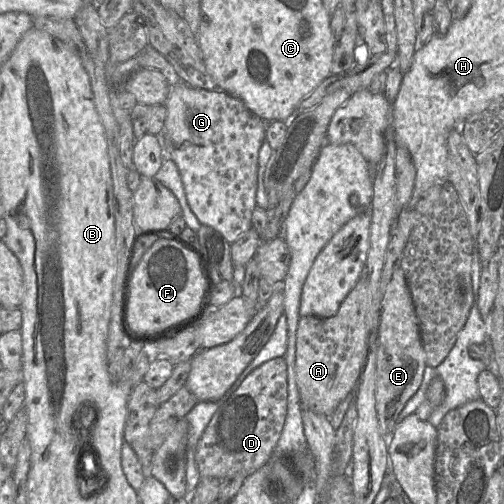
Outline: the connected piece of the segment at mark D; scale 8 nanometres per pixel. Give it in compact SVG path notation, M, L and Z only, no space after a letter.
M277 357L277 358L273 358L271 360L268 360L266 362L264 362L263 364L261 364L260 366L258 366L257 368L255 368L245 379L244 381L240 384L240 386L229 396L229 397L222 397L219 401L213 401L213 402L218 402L219 403L219 407L217 409L217 411L214 413L213 417L211 418L210 422L208 423L207 427L205 428L197 446L196 446L196 450L195 450L195 461L197 464L197 468L199 470L199 473L201 475L201 478L217 478L217 479L224 479L230 475L245 475L246 477L249 477L250 475L252 475L253 473L255 473L258 469L260 469L264 464L266 464L273 453L273 450L279 440L279 437L281 435L283 426L284 426L284 422L286 419L286 414L287 414L287 397L288 397L288 381L287 381L287 365L285 362L285 359L283 357Z

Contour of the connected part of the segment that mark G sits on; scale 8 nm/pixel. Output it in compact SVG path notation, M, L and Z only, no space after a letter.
M183 81L171 87L170 94L165 102L167 116L164 127L159 136L164 148L164 159L172 159L178 167L181 180L184 186L188 205L201 224L208 225L218 232L230 243L234 243L240 235L253 227L252 213L257 206L256 193L258 187L258 155L264 141L266 141L266 127L269 123L264 122L252 114L237 97L225 91L210 91L202 88L195 88Z

